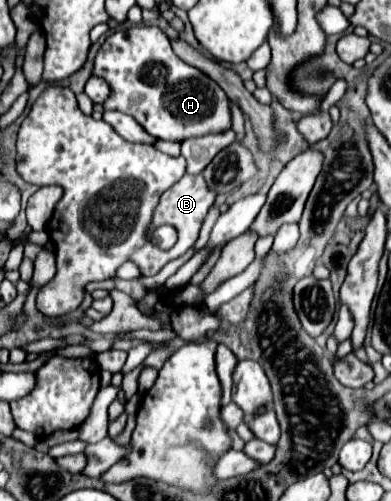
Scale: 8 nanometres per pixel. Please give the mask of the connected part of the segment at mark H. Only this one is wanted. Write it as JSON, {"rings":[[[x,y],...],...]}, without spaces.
{"rings":[[[157,26],[121,28],[107,36],[95,56],[93,74],[111,84],[111,96],[103,108],[133,116],[157,140],[183,142],[231,128],[225,92],[201,70],[181,62],[171,50],[169,38]]]}

